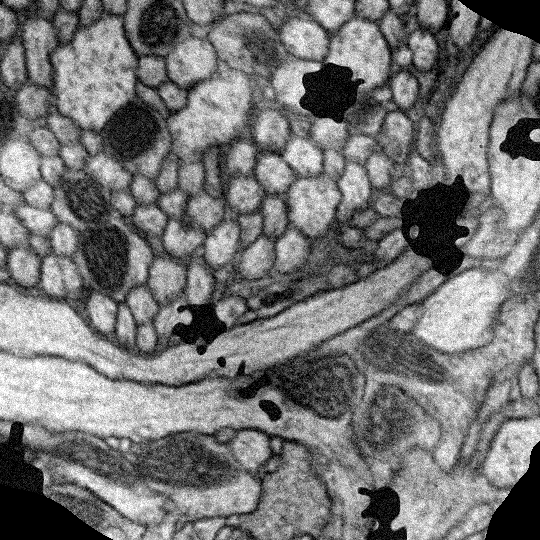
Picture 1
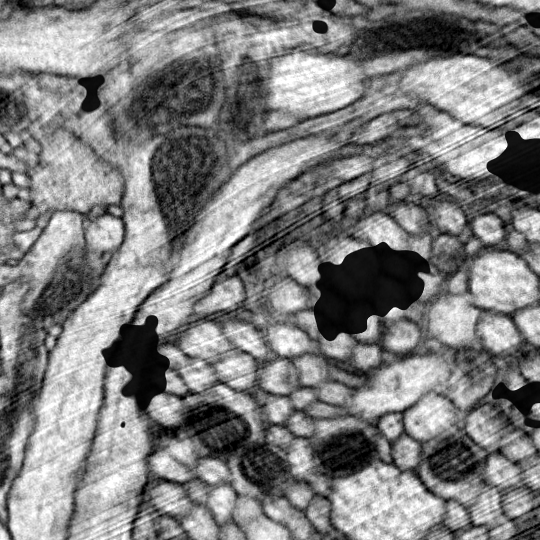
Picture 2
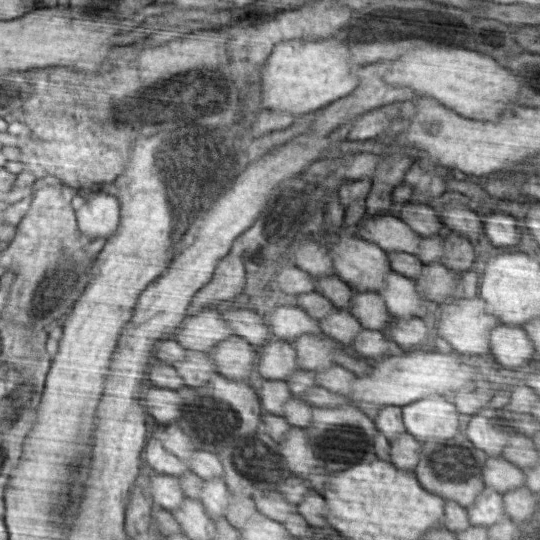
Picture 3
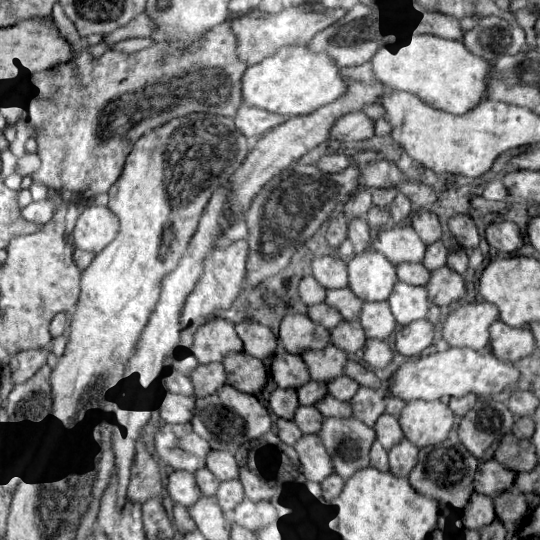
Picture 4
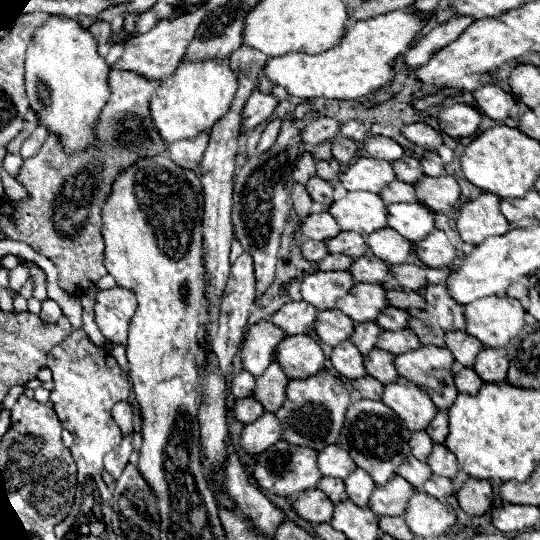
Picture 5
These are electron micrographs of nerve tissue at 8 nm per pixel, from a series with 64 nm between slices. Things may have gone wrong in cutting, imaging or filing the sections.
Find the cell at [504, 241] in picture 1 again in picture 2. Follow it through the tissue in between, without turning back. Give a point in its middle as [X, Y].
[381, 98]

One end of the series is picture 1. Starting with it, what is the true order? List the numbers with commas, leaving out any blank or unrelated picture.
1, 2, 3, 4, 5

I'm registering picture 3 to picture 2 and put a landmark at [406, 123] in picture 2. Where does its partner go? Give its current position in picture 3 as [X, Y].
[410, 116]

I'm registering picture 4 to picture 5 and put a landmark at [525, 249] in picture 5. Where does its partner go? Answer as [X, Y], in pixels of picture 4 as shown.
[491, 373]

